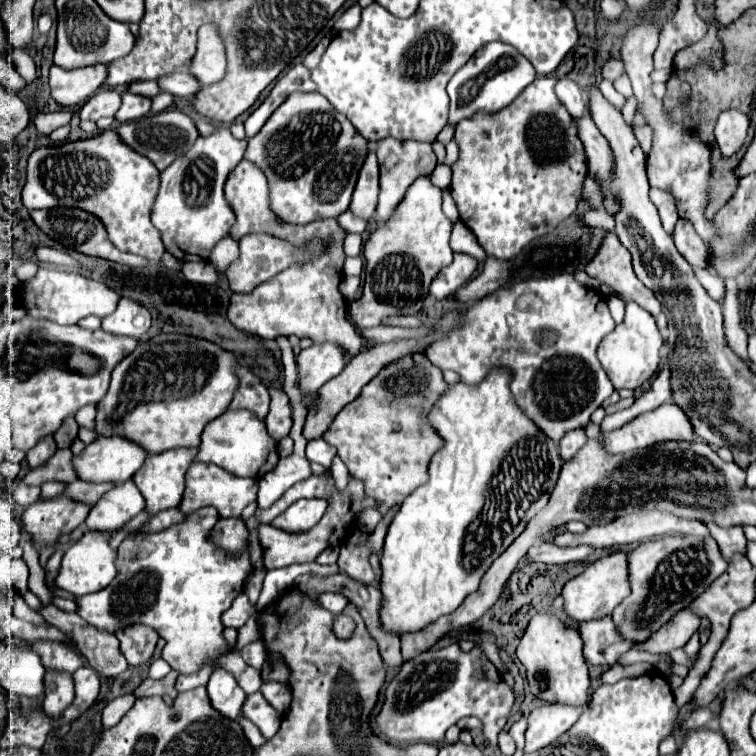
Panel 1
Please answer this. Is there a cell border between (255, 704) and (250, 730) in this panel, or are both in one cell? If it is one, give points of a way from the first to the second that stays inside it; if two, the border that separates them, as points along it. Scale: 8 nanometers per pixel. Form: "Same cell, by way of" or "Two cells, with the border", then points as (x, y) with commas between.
Two cells, with the border (242, 713), (251, 722), (253, 722), (253, 724), (257, 725), (257, 728), (259, 728), (261, 734), (266, 738), (266, 740)

